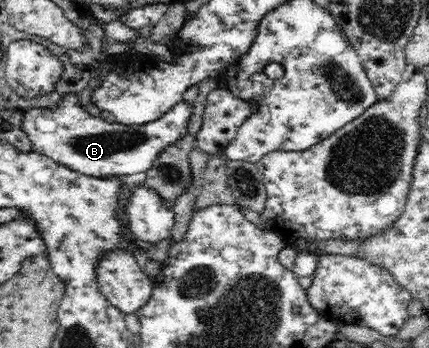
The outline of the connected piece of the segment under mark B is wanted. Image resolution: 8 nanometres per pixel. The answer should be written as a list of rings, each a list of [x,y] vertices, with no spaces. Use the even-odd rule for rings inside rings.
[[[77,95],[68,97],[68,101],[56,111],[30,111],[26,116],[26,131],[32,137],[34,151],[50,157],[59,165],[99,178],[132,175],[152,169],[162,153],[189,135],[188,124],[193,109],[194,103],[180,101],[159,119],[143,125],[106,123],[82,109],[78,105]]]

